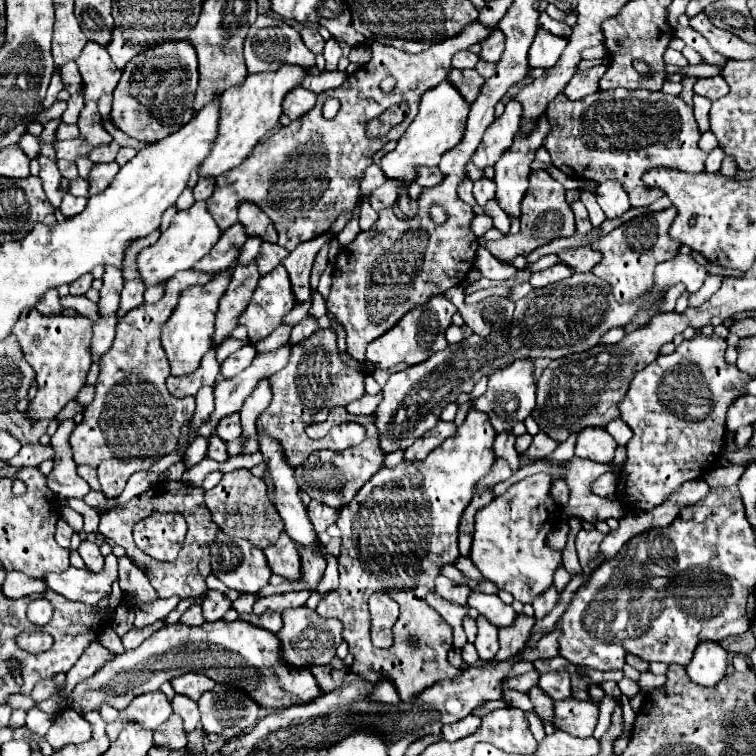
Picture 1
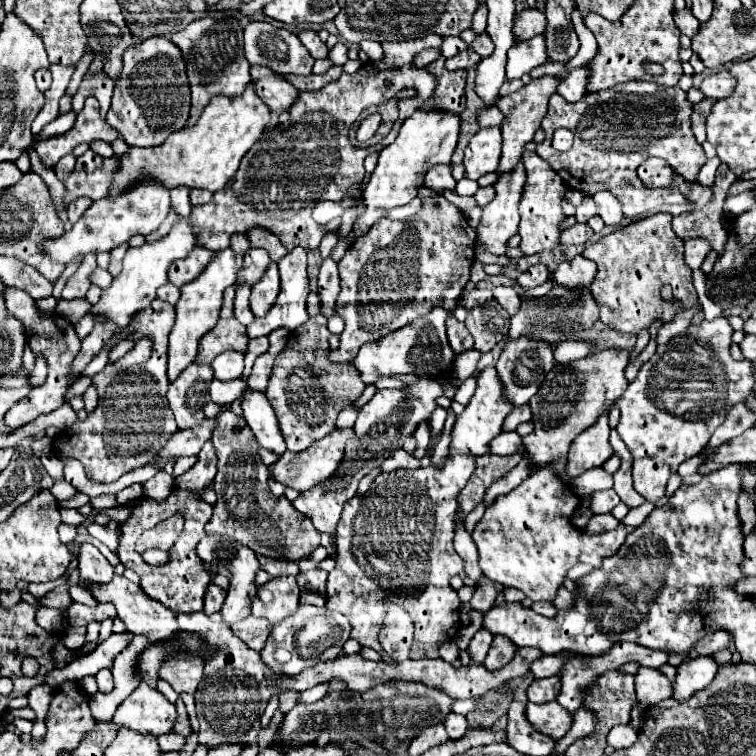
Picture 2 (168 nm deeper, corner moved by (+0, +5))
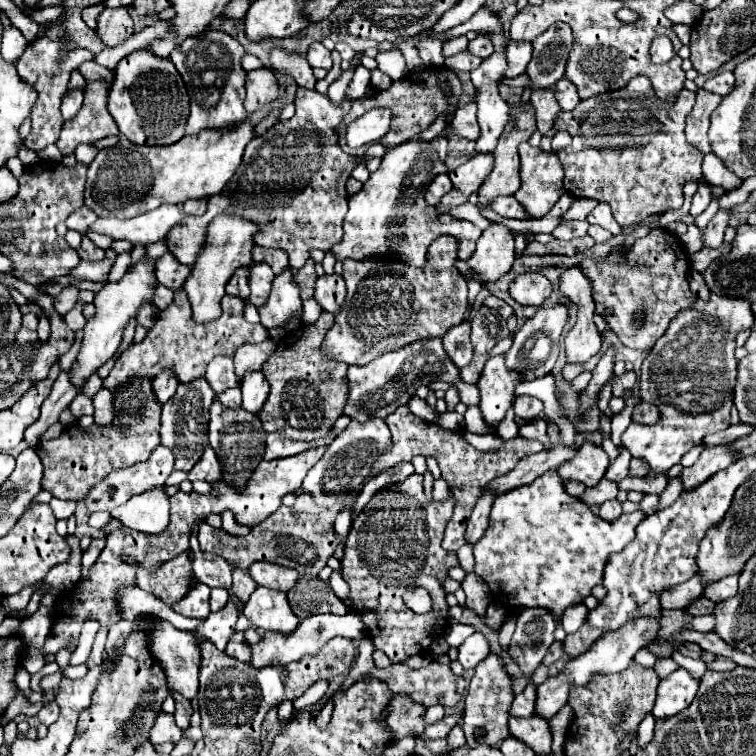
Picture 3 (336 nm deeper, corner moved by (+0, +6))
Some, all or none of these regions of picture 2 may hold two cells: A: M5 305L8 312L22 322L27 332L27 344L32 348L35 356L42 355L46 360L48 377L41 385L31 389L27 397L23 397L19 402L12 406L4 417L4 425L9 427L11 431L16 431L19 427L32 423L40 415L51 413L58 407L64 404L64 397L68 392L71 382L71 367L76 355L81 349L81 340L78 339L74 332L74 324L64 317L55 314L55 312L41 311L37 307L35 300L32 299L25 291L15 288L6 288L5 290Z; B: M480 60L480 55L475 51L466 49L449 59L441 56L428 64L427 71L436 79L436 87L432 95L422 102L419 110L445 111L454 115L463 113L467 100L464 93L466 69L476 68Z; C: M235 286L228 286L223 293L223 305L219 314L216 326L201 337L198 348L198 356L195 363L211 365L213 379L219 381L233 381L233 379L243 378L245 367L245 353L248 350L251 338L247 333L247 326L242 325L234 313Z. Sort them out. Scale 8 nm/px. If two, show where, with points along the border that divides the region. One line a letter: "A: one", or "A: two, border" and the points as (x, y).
A: one
B: two, border (445, 59), (443, 62), (445, 68), (450, 70), (462, 68), (465, 70)
C: two, border (244, 354), (238, 350), (224, 350), (211, 361), (211, 364)

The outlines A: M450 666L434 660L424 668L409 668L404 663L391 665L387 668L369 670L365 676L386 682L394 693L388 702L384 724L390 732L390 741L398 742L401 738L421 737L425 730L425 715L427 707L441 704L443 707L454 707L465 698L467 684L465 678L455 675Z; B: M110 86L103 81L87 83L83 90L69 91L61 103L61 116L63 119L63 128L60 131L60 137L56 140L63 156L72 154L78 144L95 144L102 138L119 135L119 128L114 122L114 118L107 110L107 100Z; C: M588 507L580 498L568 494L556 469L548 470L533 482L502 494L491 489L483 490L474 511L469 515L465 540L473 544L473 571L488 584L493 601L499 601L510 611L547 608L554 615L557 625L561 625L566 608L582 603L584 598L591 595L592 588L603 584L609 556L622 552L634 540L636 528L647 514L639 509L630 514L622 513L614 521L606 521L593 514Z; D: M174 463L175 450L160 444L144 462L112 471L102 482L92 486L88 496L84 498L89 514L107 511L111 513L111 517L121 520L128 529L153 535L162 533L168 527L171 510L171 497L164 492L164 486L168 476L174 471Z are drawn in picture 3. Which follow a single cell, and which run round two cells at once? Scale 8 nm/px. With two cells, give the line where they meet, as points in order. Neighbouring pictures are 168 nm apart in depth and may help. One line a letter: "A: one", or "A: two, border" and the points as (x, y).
A: two, border (394, 693), (405, 693), (426, 707)
B: two, border (83, 90), (79, 109), (73, 117), (63, 123)
C: two, border (497, 494), (489, 511), (488, 524), (473, 545)
D: two, border (163, 486), (151, 487), (134, 494), (111, 512)

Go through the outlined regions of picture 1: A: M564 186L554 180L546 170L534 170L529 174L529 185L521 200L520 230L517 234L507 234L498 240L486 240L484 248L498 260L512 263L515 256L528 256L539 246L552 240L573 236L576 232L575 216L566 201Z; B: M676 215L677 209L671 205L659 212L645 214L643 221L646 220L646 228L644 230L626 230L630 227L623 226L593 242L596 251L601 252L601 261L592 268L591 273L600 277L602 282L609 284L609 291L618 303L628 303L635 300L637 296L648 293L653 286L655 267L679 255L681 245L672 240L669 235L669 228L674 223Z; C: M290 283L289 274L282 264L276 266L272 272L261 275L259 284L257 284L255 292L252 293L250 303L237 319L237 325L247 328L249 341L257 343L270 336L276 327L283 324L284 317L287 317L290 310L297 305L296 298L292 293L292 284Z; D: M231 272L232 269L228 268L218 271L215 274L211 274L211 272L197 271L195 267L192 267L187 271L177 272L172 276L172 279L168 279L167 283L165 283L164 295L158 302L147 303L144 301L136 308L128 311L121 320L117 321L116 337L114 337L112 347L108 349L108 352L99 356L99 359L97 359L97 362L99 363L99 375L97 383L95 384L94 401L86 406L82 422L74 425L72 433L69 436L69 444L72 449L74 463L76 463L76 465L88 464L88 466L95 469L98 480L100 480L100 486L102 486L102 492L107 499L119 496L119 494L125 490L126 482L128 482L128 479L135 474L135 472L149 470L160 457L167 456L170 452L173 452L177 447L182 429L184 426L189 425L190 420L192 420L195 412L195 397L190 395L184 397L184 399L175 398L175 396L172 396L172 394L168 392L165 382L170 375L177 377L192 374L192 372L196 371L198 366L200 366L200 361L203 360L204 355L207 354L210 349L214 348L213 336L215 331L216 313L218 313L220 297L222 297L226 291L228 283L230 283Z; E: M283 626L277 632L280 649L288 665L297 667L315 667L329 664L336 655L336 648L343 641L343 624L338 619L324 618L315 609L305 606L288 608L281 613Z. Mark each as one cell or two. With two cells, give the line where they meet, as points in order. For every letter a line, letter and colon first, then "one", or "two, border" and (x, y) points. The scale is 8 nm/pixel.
A: one
B: one
C: one
D: two, border (215, 274), (205, 283), (186, 288), (161, 328), (160, 345), (171, 374)
E: one

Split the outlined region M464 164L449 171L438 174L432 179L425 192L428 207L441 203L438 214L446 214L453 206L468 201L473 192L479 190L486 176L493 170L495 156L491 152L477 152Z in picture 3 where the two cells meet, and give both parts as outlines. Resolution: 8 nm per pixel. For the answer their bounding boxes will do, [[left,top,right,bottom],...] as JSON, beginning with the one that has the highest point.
[[438,152,495,214],[425,174,452,207]]

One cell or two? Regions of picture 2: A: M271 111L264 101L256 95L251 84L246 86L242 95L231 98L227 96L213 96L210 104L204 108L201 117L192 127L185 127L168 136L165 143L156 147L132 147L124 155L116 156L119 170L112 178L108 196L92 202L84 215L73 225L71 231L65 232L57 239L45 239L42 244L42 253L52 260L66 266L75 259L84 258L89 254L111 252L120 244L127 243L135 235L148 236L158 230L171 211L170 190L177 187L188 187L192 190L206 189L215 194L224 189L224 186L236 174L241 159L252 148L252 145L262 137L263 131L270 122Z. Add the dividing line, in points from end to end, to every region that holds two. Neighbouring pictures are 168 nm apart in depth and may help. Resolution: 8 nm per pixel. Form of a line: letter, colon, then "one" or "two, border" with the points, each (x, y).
A: two, border (169, 190), (158, 182), (142, 179), (127, 191), (118, 195), (108, 196)

